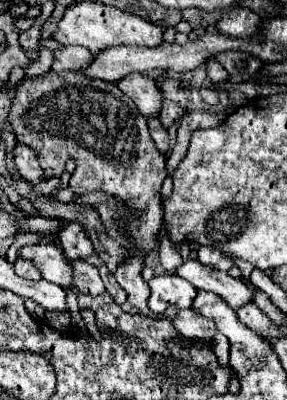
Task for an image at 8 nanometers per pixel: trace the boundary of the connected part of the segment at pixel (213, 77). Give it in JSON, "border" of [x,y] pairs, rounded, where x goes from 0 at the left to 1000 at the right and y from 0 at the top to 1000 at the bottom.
{"border":[[[749,145],[721,160],[721,190],[735,200],[735,210],[784,210],[798,200],[798,185],[777,175],[777,165],[763,165],[763,155],[749,155]]]}

